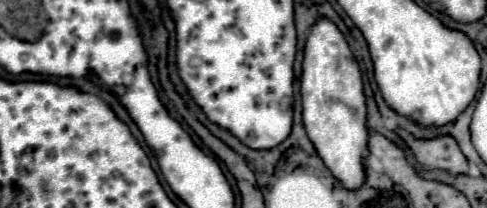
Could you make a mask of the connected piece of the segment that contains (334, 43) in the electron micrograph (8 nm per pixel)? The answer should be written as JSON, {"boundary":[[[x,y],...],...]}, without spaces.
{"boundary":[[[320,17],[312,25],[306,39],[300,93],[304,127],[314,147],[318,147],[318,155],[326,159],[326,167],[330,167],[346,187],[358,187],[358,183],[362,183],[362,155],[368,141],[362,75],[344,35],[326,17]]]}

